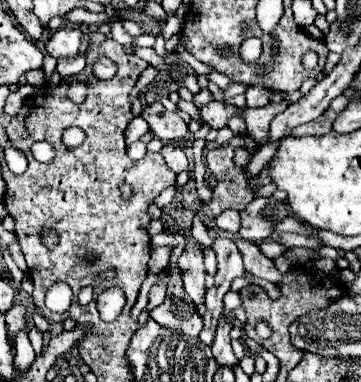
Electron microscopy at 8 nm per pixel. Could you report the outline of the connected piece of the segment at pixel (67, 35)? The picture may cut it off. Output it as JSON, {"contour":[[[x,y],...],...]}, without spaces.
{"contour":[[[65,26],[63,30],[55,32],[49,42],[45,44],[45,50],[53,56],[53,58],[65,58],[65,60],[73,60],[75,56],[79,56],[79,50],[81,50],[81,36],[79,36],[79,30],[71,28],[71,26]]]}

